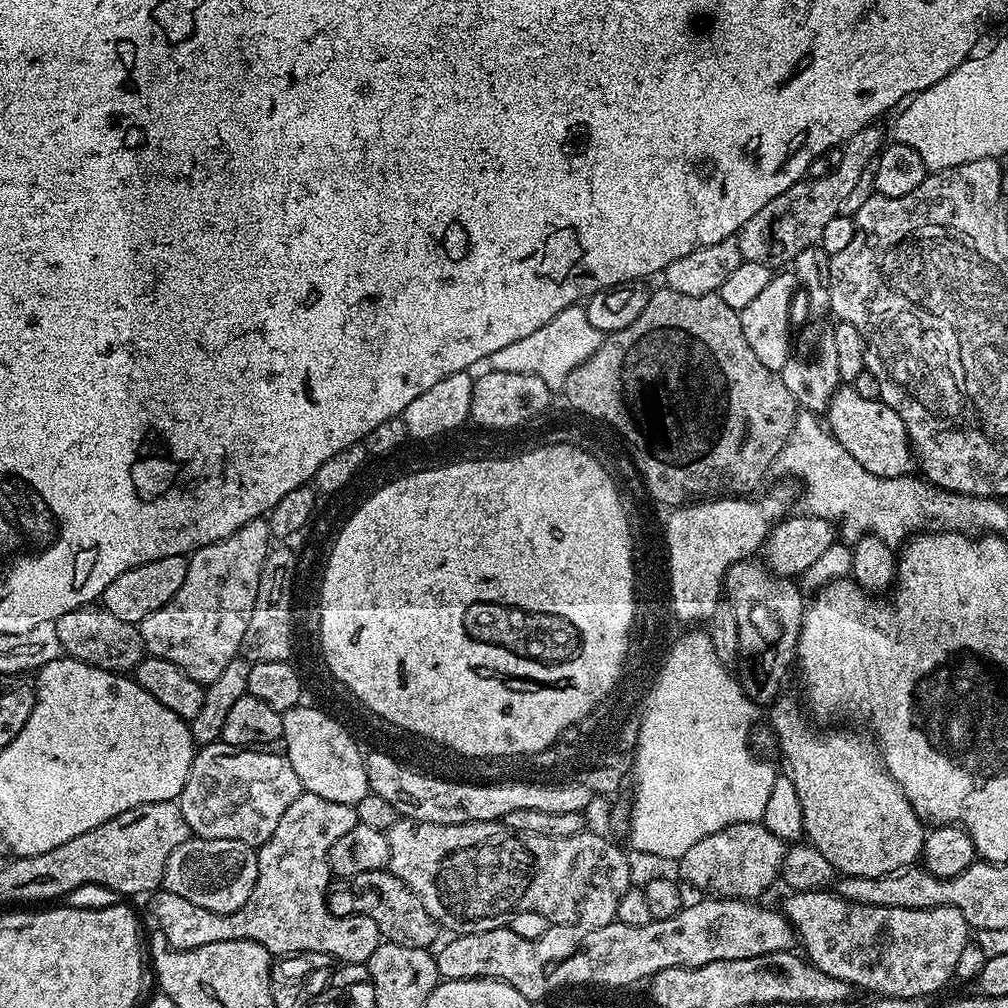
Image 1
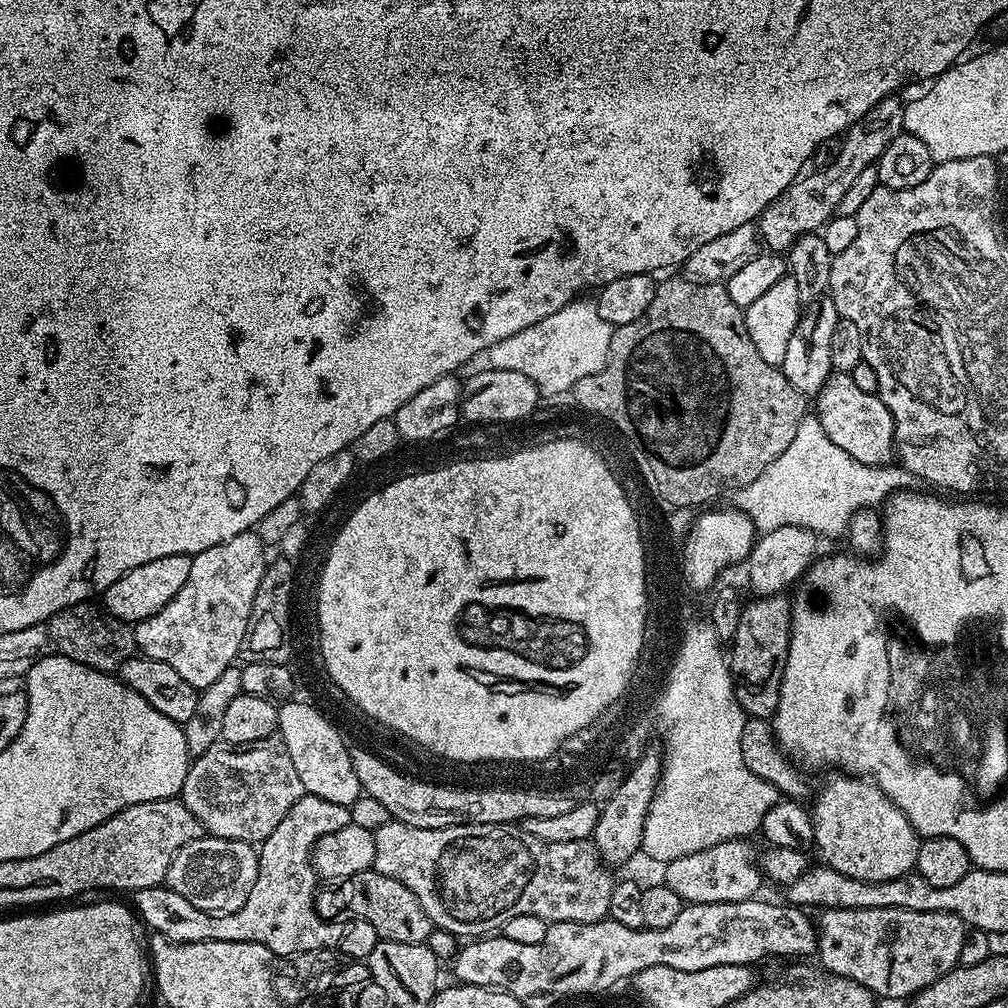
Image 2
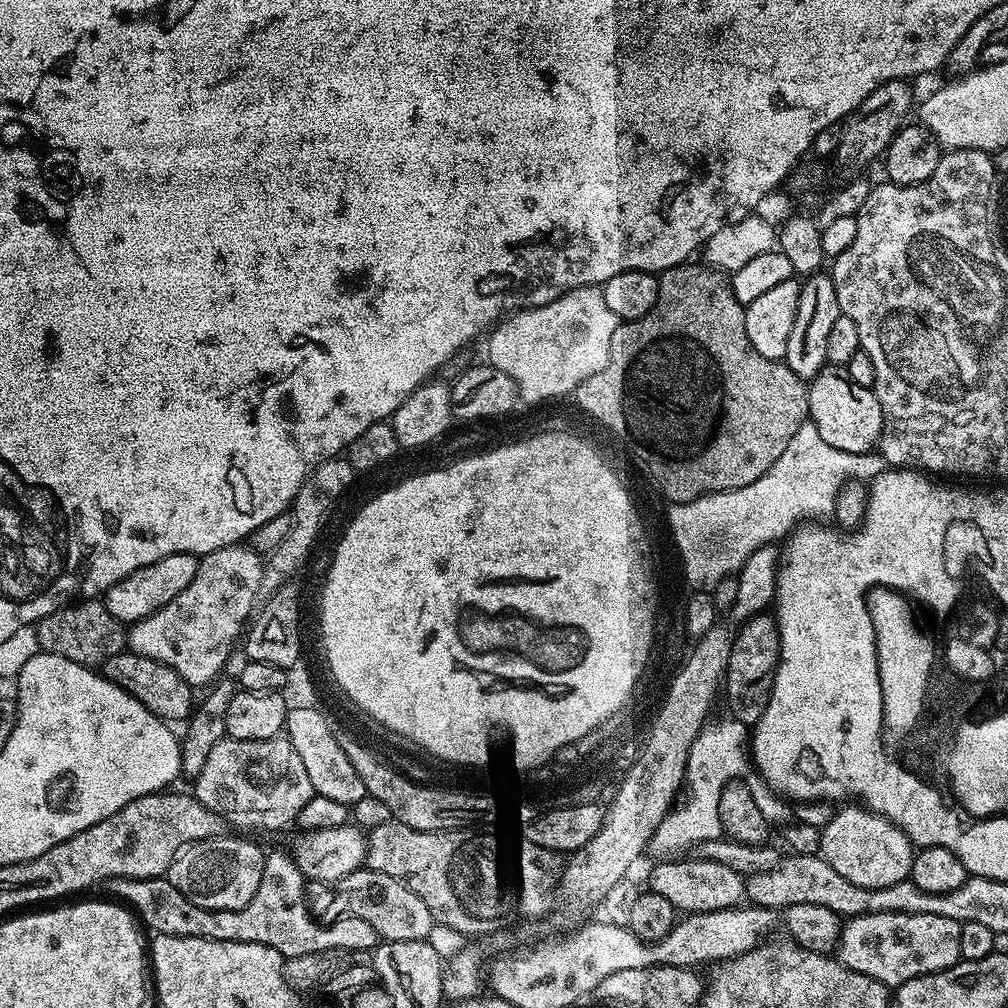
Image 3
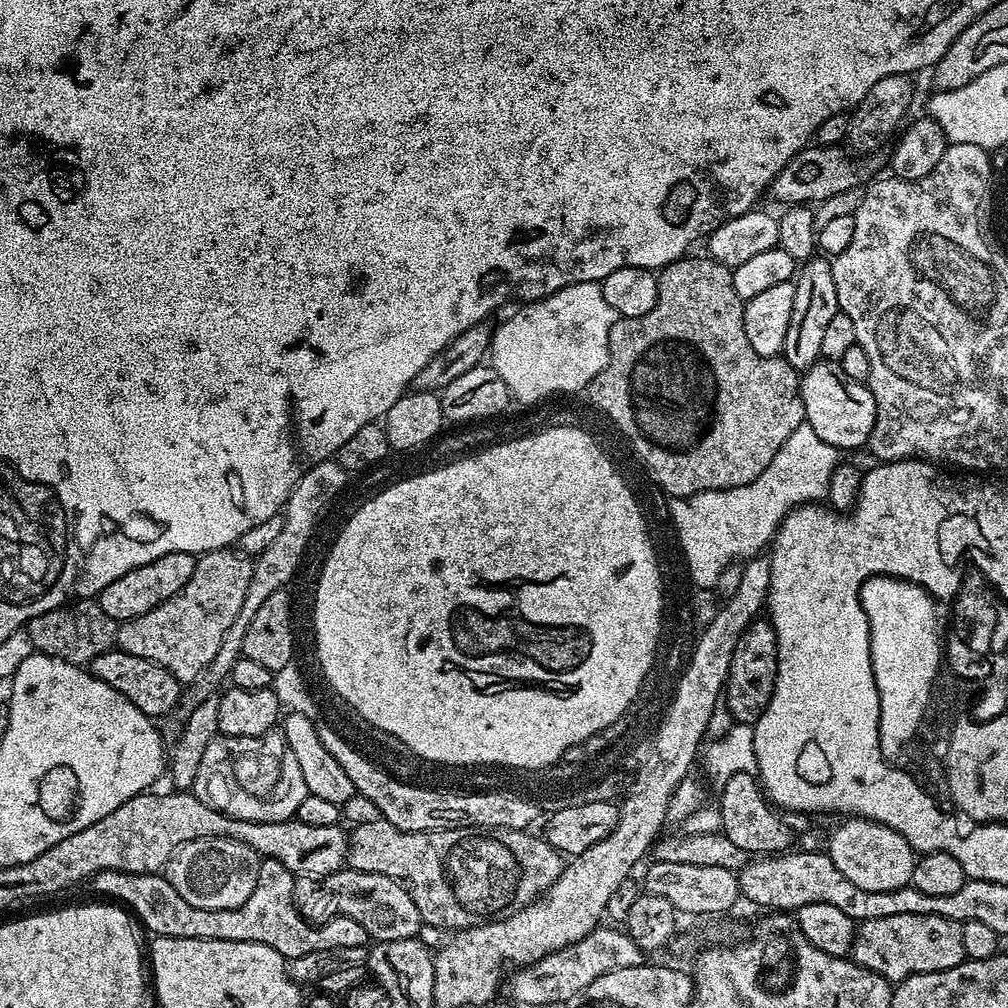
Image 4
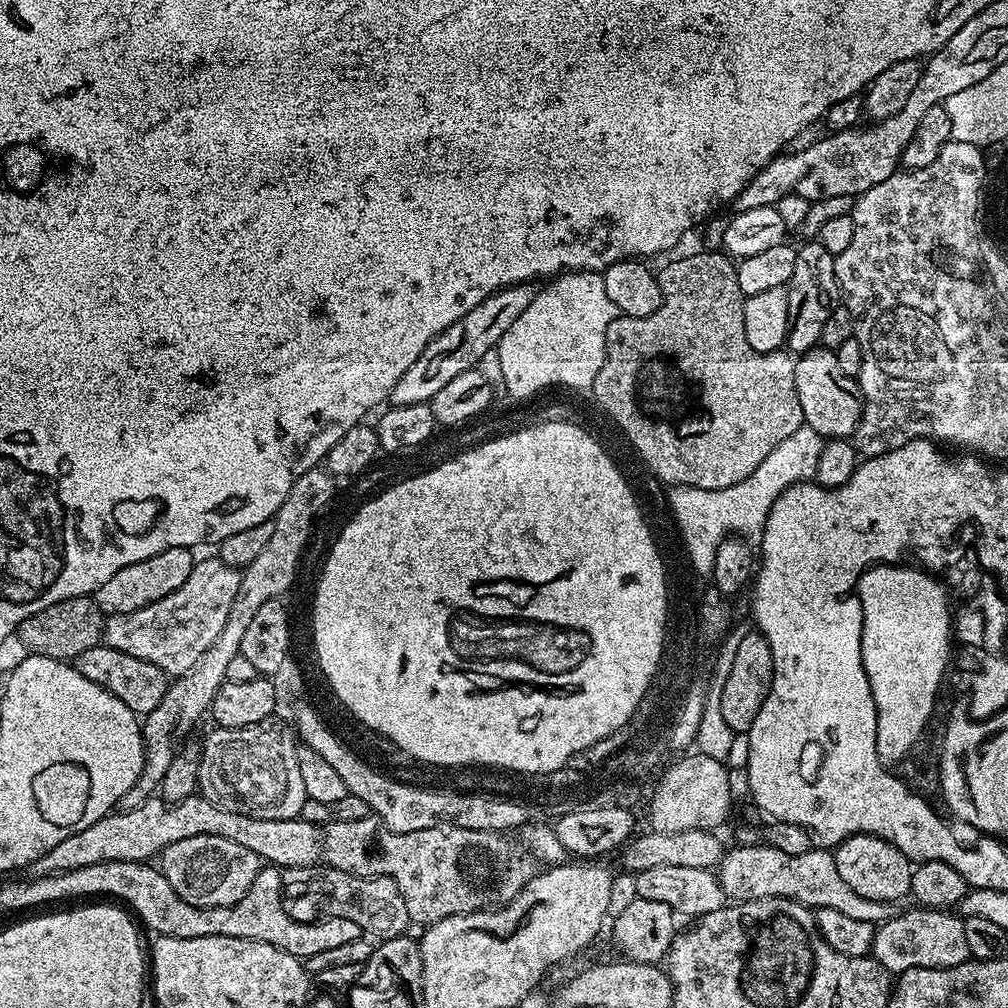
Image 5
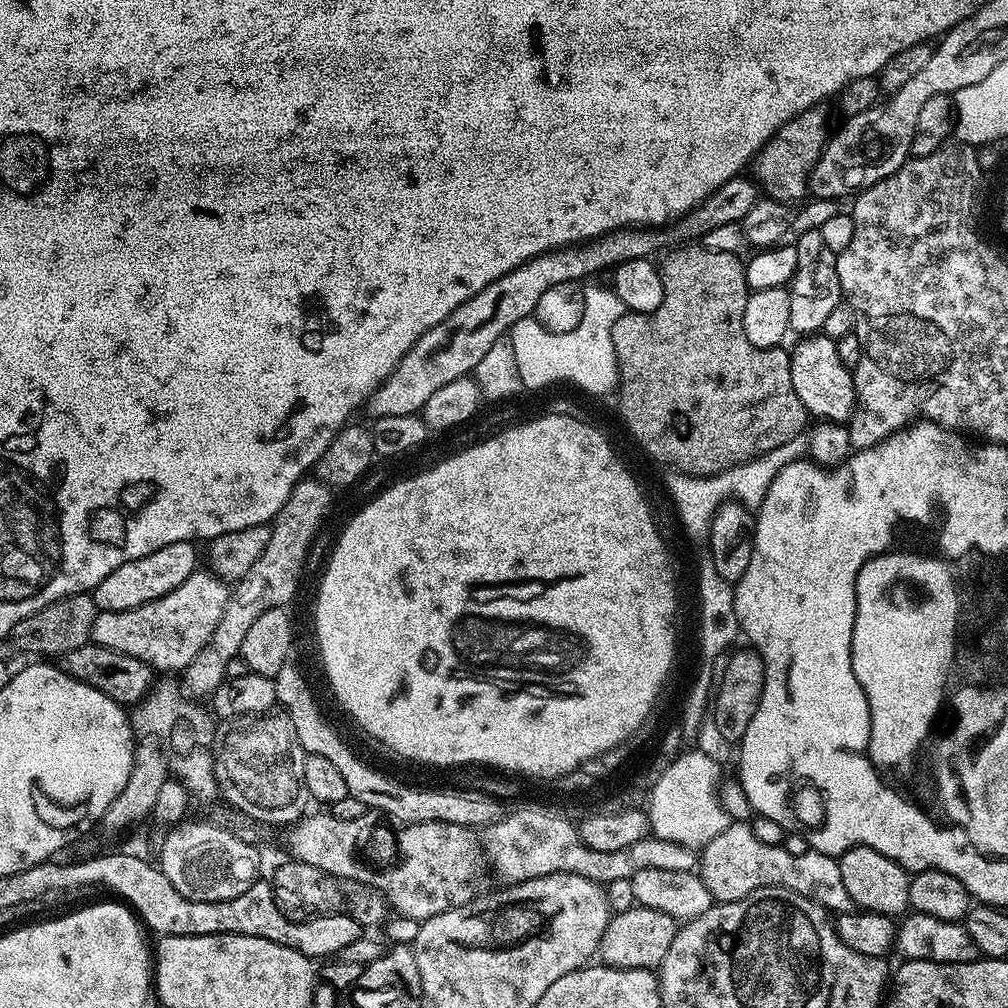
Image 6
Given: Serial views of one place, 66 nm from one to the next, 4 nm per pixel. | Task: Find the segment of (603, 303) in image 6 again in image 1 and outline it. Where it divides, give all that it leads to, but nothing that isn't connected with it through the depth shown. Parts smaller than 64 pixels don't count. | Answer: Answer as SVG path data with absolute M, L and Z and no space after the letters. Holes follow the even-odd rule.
M572 305L529 337L520 338L518 342L495 351L488 361L506 370L534 370L542 374L550 384L558 384L568 370L574 370L574 364L578 360L582 360L590 352L597 352L603 337L604 334L592 326L587 309L581 305Z

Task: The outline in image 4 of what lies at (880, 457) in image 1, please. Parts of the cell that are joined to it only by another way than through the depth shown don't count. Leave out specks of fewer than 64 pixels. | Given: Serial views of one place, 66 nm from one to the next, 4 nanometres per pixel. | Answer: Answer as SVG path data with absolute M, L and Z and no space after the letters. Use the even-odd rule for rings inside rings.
M820 358L802 372L800 393L804 403L804 419L822 441L828 442L837 450L863 449L867 445L876 421L874 394L867 384L846 378L837 361Z

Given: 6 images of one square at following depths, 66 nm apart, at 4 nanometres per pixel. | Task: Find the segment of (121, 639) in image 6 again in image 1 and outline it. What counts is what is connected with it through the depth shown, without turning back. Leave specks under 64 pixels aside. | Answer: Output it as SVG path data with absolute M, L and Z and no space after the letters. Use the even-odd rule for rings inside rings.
M267 519L251 520L246 522L246 526L234 530L234 534L225 540L205 544L188 556L186 582L182 582L178 594L174 594L166 606L147 616L138 625L147 655L174 662L174 666L205 686L214 682L214 678L226 670L226 665L240 656L242 634L246 634L246 626L250 626L250 614L254 614L254 608L262 596L260 575L267 558L267 526Z

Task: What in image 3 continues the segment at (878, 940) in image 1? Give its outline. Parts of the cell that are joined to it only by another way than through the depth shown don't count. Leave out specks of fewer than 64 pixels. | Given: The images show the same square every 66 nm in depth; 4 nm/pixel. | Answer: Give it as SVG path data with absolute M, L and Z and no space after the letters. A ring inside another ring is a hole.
M879 912L862 914L843 921L839 939L836 941L834 956L851 971L866 975L895 990L912 978L933 976L936 972L946 970L960 961L958 934L961 921L954 918L942 918L942 914L914 914L913 912Z

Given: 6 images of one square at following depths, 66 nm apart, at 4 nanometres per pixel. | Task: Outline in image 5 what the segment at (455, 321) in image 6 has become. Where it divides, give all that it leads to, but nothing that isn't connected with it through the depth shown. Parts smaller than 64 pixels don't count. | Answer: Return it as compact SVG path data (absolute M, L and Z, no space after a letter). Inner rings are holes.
M531 283L512 284L478 302L474 310L458 318L458 322L442 330L442 334L438 334L428 343L418 362L414 362L414 366L410 366L410 370L406 370L402 378L398 378L398 386L394 386L390 397L391 403L395 406L414 406L424 402L426 398L434 398L434 394L438 394L438 390L442 390L446 382L451 382L453 378L458 378L458 374L470 372L477 367L482 356L495 349L514 320L530 306L536 293L537 289Z

